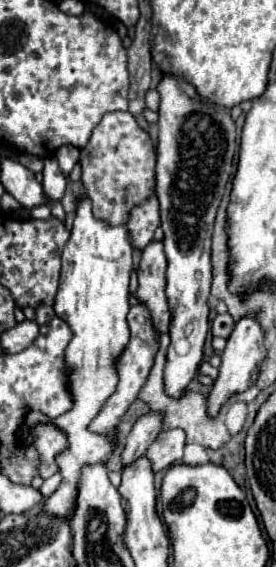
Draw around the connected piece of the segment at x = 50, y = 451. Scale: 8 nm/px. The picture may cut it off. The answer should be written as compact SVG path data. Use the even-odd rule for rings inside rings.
M36 424L32 428L32 436L34 436L32 444L40 456L38 476L50 478L52 474L58 472L54 456L66 448L66 438L56 424Z

